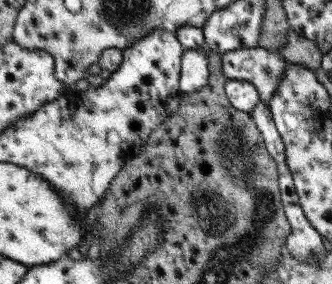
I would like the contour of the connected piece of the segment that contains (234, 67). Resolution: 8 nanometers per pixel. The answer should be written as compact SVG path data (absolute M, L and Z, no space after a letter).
M256 46L239 49L220 55L221 71L227 80L242 80L255 87L261 102L274 95L283 71L289 63L277 51Z

